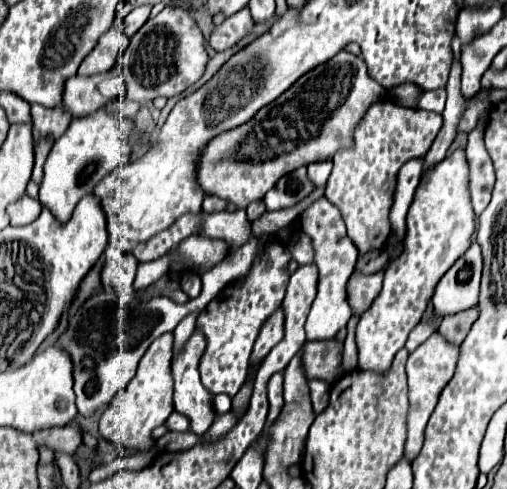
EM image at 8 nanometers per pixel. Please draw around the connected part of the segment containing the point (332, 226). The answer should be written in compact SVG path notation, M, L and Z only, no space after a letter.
M326 198L316 200L308 210L304 210L300 218L302 232L308 234L314 248L314 264L318 268L319 281L317 294L306 320L306 336L308 340L328 340L334 338L340 328L344 328L352 316L347 302L346 286L356 266L358 250L354 242L350 242L346 234L346 226L336 206L332 206Z

